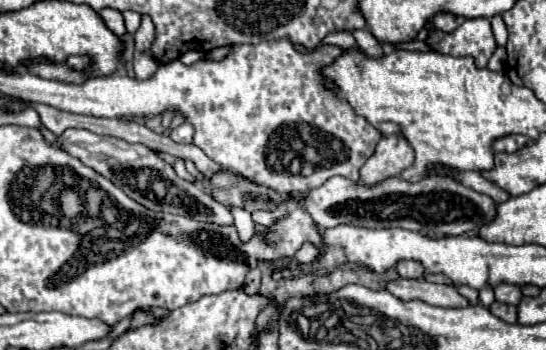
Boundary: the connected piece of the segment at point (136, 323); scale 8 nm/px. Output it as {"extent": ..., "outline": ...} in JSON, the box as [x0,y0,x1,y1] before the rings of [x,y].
{"extent":[127,310,157,330],"outline":[[[137,310],[133,316],[131,316],[131,324],[127,330],[133,330],[133,328],[139,328],[139,326],[145,326],[145,324],[157,324],[157,318],[153,312],[143,312],[143,310]]]}

